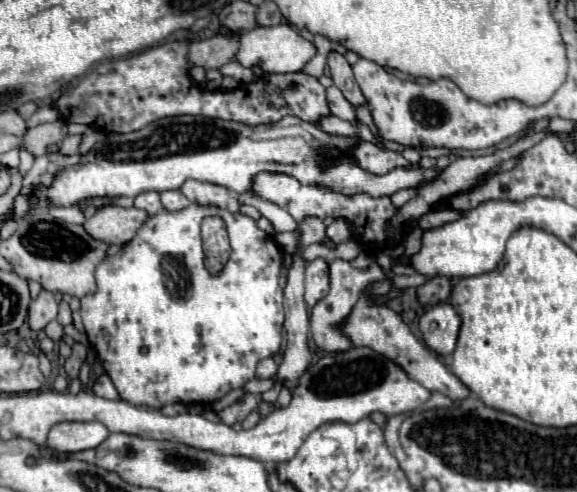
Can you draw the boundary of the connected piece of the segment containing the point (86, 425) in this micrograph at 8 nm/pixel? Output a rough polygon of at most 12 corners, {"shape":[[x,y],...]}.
{"shape":[[62,422],[48,434],[58,452],[82,452],[110,436],[102,422]]}

